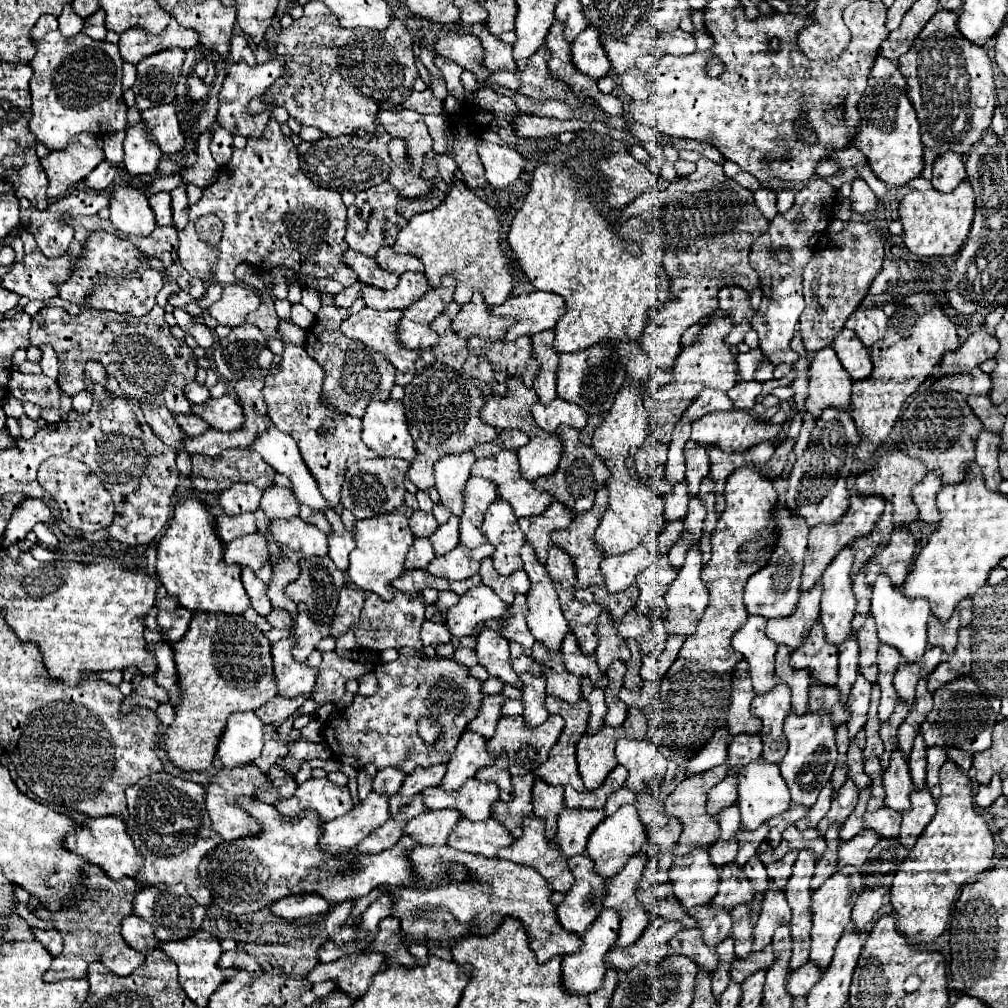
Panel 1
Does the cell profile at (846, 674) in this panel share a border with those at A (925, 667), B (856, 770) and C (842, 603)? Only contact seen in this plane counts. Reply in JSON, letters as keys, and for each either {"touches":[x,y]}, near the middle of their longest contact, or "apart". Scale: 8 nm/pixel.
{"A":"apart","B":"apart","C":{"touches":[846,639]}}

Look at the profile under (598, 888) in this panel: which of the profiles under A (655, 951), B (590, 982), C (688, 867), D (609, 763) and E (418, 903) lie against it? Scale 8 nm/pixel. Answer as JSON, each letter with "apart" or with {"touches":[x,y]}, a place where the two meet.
{"A":"apart","B":{"touches":[591,922]},"C":"apart","D":"apart","E":{"touches":[564,927]}}

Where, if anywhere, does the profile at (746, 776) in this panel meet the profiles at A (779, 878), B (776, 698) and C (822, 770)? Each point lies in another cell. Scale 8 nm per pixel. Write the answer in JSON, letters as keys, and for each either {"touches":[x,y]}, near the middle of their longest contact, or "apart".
{"A":"apart","B":{"touches":[769,761]},"C":{"touches":[785,783]}}

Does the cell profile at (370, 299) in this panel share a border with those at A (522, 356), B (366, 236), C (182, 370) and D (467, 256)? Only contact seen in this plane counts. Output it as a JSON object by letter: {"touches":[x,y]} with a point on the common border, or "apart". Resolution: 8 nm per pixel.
{"A":"apart","B":"apart","C":"apart","D":{"touches":[426,279]}}

